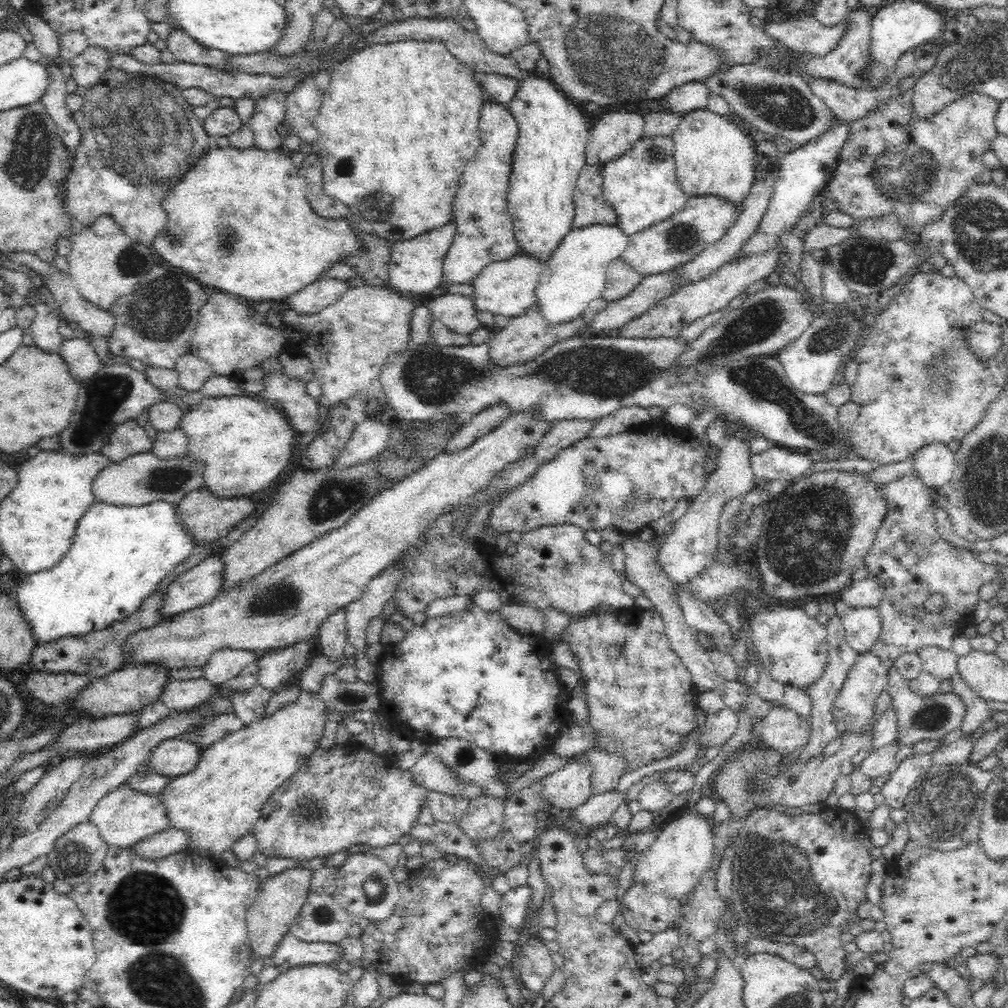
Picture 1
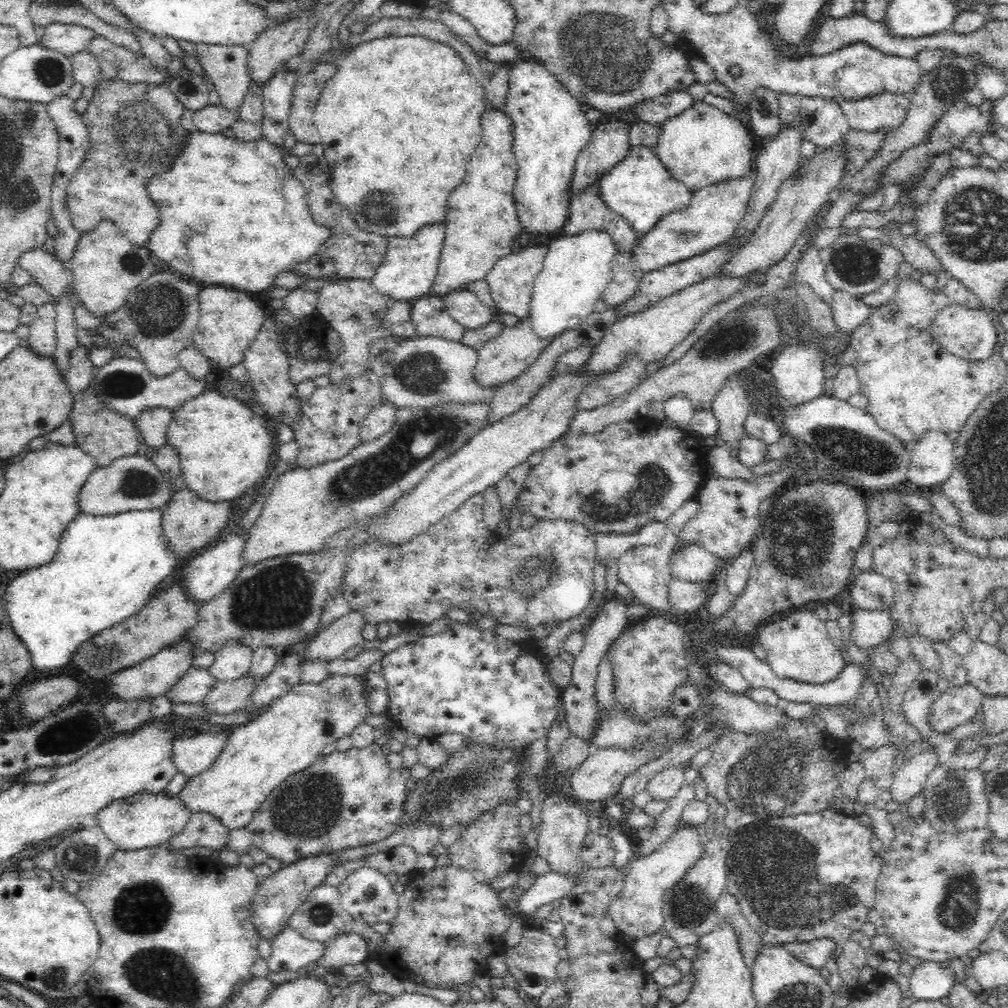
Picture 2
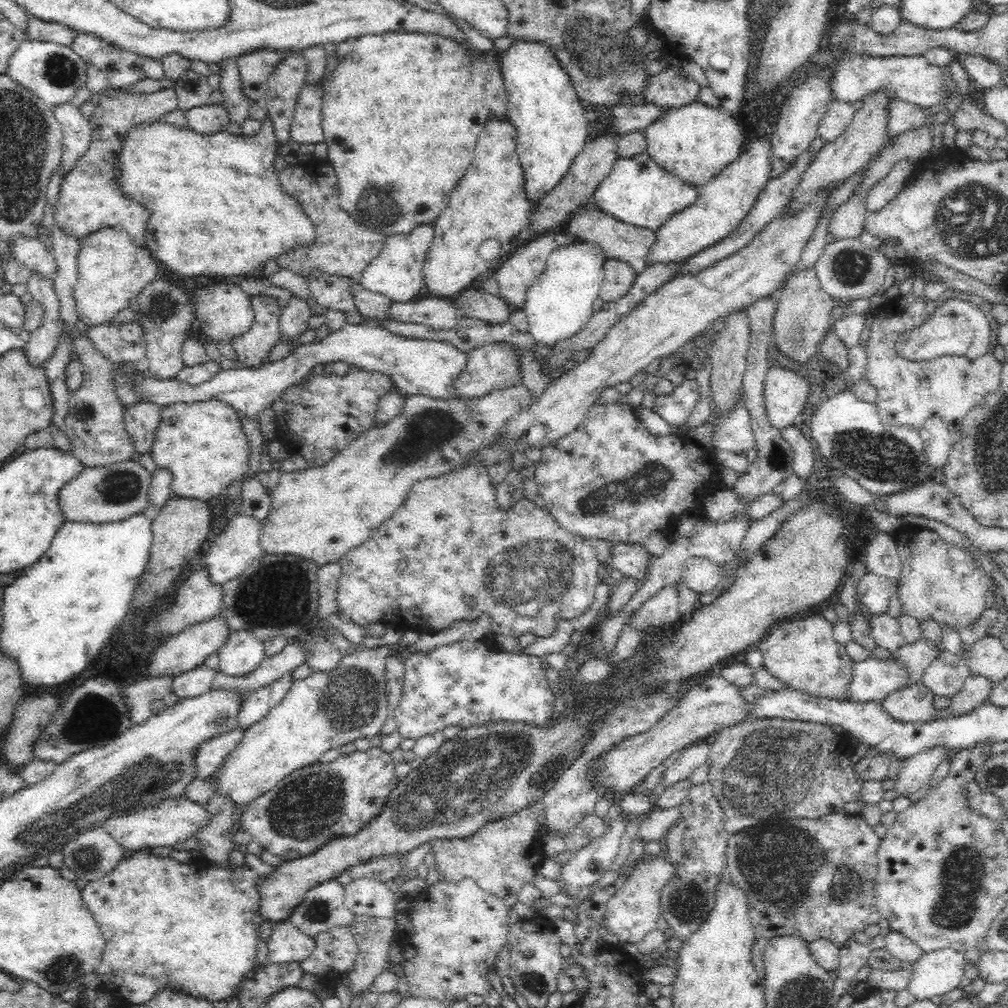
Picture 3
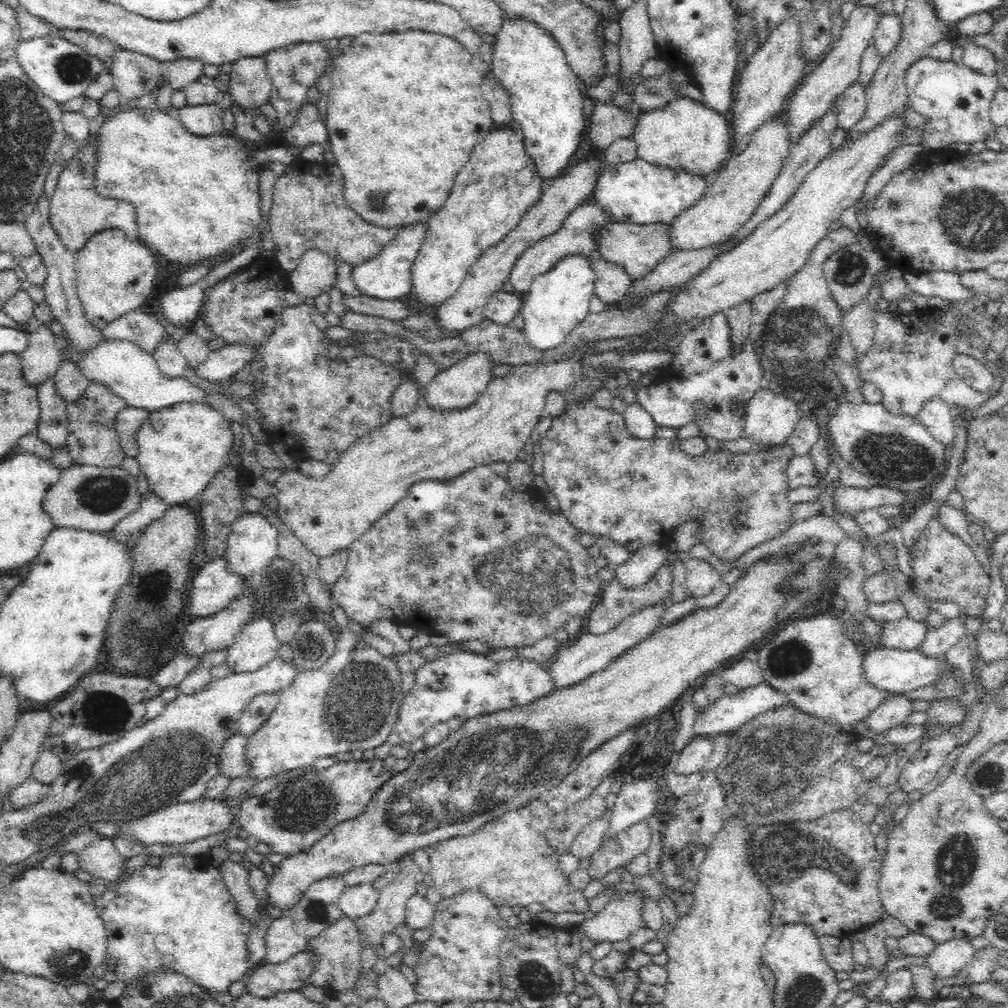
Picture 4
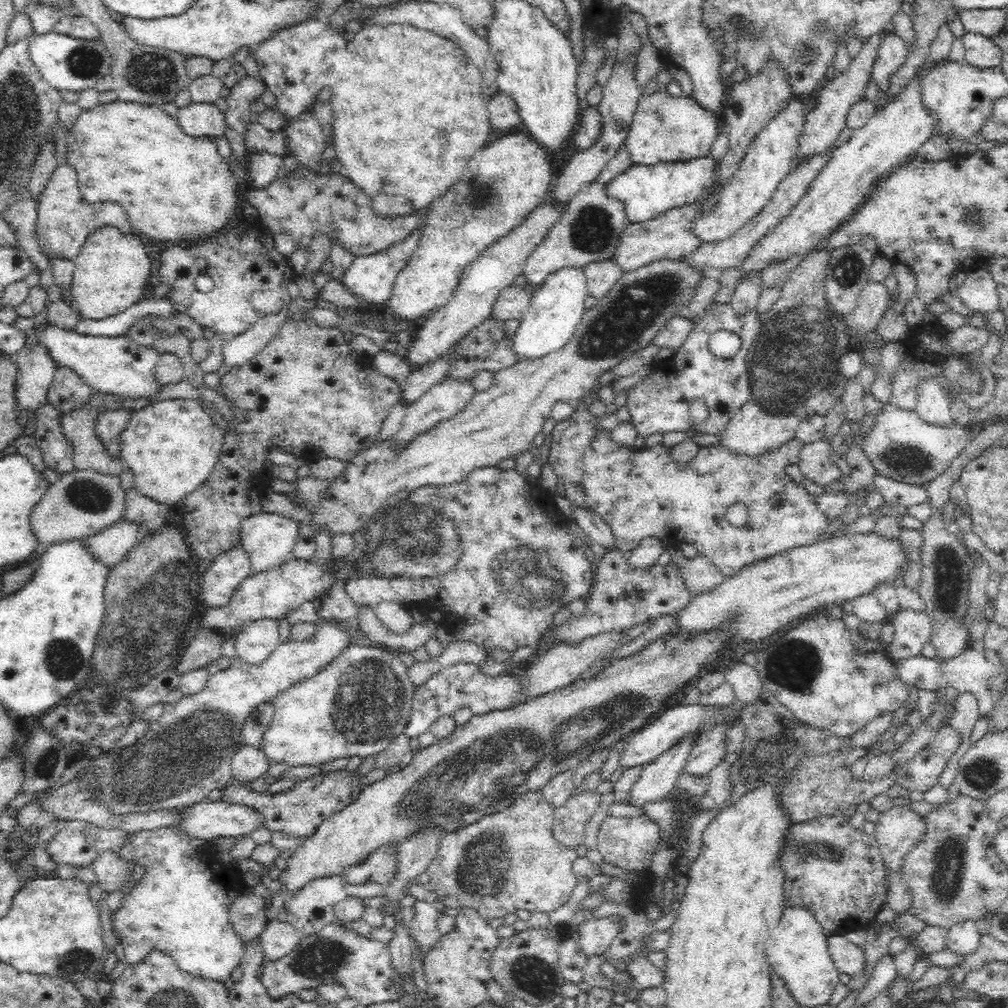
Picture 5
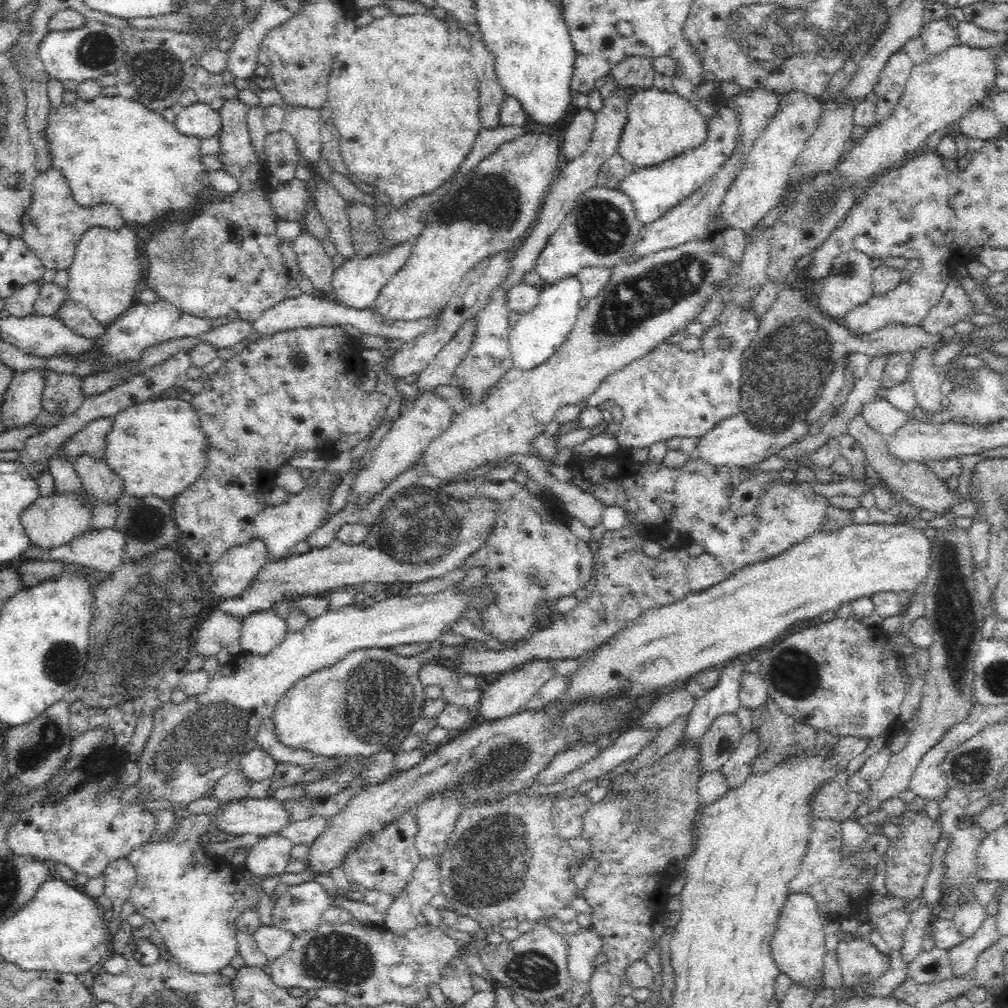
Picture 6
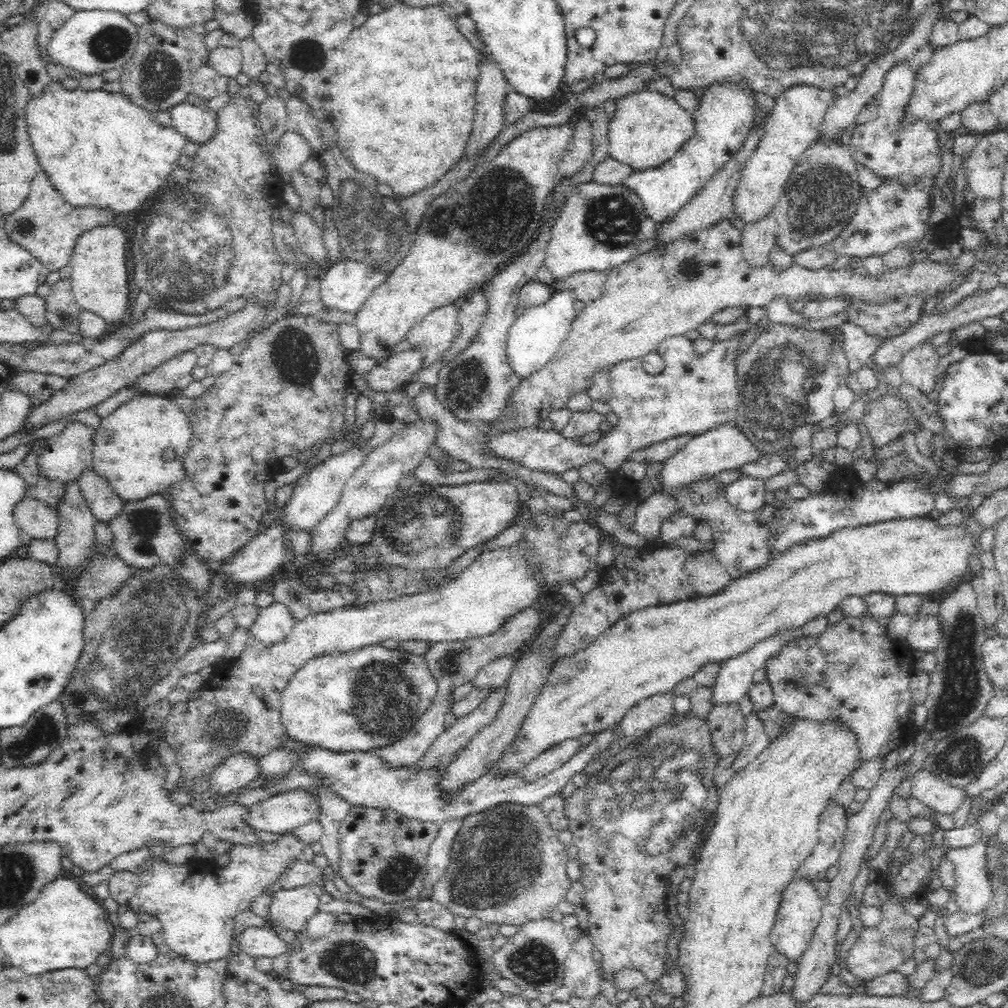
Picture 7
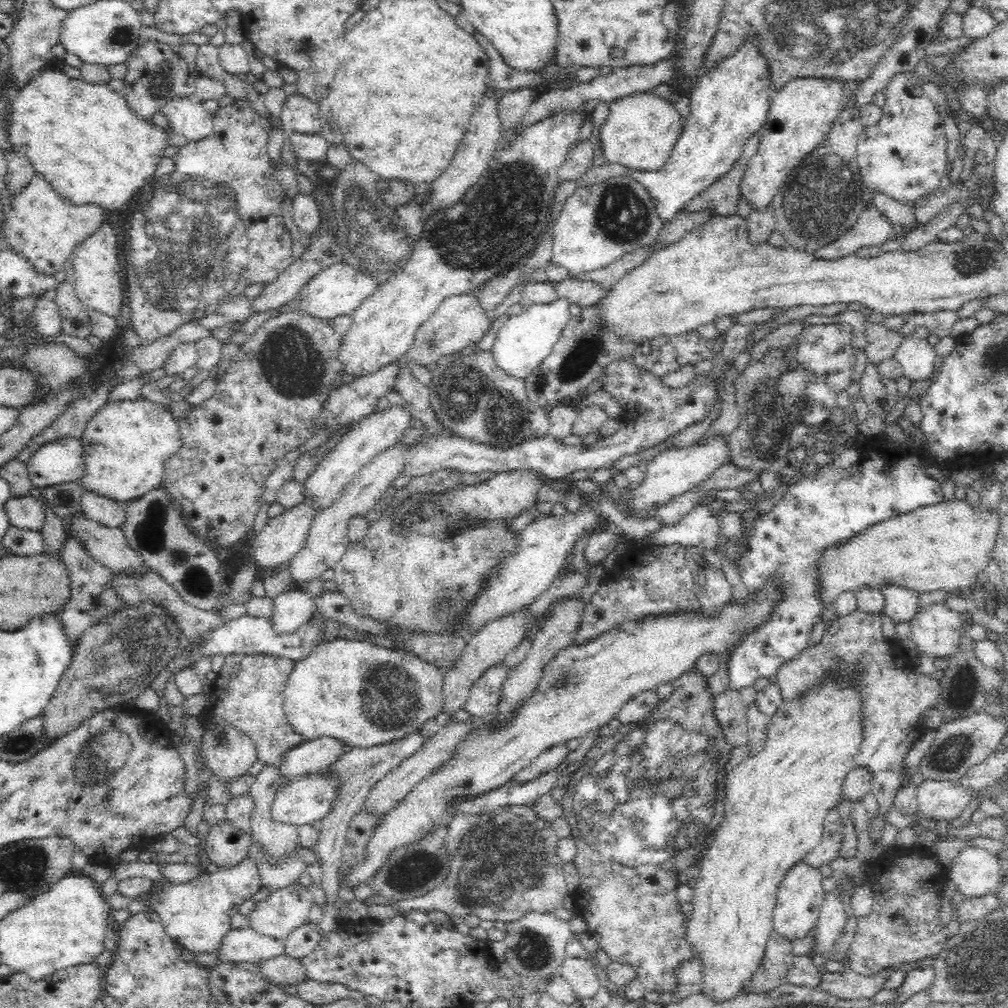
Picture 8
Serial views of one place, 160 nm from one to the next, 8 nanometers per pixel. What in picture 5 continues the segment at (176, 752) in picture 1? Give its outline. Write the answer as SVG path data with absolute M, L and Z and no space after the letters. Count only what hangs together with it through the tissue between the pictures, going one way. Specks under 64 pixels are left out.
M242 746L234 754L231 769L234 778L240 782L252 782L264 777L270 768L270 759L262 749Z

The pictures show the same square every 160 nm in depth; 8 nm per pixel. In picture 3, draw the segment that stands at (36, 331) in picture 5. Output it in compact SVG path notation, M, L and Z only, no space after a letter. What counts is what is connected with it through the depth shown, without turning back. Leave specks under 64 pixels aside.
M346 323L340 330L330 333L322 340L315 339L309 344L299 345L291 355L276 362L264 364L258 368L224 369L220 374L212 376L206 382L190 385L180 381L178 377L162 379L154 377L144 362L115 364L117 372L133 374L135 379L129 384L138 403L152 403L160 407L172 404L208 402L218 400L231 406L234 410L248 415L260 426L259 417L264 408L278 397L291 384L297 383L316 364L333 362L345 367L360 367L365 371L386 373L393 380L394 390L408 395L426 395L432 398L448 399L449 384L463 370L466 362L466 352L462 352L453 344L434 340L416 340L410 337L398 336L386 329L366 323Z

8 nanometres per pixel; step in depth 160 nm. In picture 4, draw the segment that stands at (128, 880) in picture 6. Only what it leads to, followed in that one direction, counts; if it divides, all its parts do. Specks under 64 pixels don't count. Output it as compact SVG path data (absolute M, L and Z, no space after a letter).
M102 837L78 856L84 872L104 882L114 882L122 874L123 856L119 854L110 837Z

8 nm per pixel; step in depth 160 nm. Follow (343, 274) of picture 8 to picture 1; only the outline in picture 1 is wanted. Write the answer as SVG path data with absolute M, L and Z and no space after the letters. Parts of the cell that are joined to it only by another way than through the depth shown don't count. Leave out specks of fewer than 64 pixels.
M449 223L416 236L412 240L398 241L391 248L388 265L389 283L387 288L402 294L430 294L434 288L442 286L442 267L447 250L452 244L456 223Z

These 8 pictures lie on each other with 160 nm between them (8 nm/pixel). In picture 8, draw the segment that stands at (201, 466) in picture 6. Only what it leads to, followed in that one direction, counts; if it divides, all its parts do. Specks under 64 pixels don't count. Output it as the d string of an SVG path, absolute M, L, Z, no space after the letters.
M144 398L106 404L87 420L79 440L82 443L82 459L86 466L85 472L78 479L79 488L117 502L134 501L150 490L161 488L164 462L174 456L183 445L183 439L178 435L178 422L168 411L168 407Z

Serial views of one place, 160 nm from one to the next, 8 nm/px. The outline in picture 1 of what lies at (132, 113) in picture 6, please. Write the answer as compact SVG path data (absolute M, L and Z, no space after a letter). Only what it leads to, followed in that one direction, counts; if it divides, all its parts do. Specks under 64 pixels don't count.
M213 142L210 146L191 164L181 177L175 181L176 186L169 188L162 197L162 210L167 214L168 220L159 234L154 238L153 247L166 262L170 262L176 268L182 268L188 272L196 282L199 282L207 291L220 290L237 297L239 300L276 301L282 300L320 278L322 272L338 264L338 260L348 253L357 251L358 241L354 237L352 229L347 220L338 218L336 220L324 220L320 218L310 206L305 196L306 182L305 178L298 173L298 168L292 163L290 157L284 155L282 147L274 150L262 150L260 147L250 147L239 149L232 145L226 148L220 148Z

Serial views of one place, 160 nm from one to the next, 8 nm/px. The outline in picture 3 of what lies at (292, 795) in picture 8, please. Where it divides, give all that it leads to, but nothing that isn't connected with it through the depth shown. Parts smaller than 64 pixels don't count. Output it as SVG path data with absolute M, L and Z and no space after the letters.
M184 796L174 800L164 800L158 806L150 806L130 814L114 814L104 822L104 829L124 850L139 851L186 842L204 826L208 826L210 820L212 820L212 814L204 805L195 803Z

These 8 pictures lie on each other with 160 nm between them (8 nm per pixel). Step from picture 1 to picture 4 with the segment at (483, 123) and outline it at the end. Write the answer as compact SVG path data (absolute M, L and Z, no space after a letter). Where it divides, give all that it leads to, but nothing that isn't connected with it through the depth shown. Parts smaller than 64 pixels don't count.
M496 128L488 133L486 138L474 148L474 156L470 158L466 168L462 168L462 172L458 174L456 184L446 202L428 217L426 240L410 267L410 290L406 296L407 304L438 306L446 302L460 288L470 266L476 262L480 253L500 240L504 240L526 211L538 202L543 192L542 181L542 175L538 173L536 163L526 153L524 137L520 131Z

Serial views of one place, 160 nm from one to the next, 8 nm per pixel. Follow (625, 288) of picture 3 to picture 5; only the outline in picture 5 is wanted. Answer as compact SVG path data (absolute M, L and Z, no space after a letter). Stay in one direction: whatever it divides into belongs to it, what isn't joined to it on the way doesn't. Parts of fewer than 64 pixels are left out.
M613 259L588 263L583 268L587 282L587 291L594 298L602 298L616 284L618 277L623 273Z

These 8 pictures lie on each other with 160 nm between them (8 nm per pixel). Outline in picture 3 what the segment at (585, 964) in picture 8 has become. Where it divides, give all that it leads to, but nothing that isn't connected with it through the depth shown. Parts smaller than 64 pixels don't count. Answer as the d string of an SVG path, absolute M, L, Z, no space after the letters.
M644 855L634 865L623 886L610 897L602 921L603 927L606 927L610 934L614 934L620 944L630 943L636 945L640 943L646 934L657 930L661 888L673 874L673 866L661 860L660 856L650 857Z

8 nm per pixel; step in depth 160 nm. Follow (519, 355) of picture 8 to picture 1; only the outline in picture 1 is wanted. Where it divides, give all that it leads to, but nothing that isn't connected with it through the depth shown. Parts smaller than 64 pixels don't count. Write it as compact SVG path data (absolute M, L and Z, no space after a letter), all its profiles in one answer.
M608 224L572 228L544 260L535 290L536 305L542 318L550 326L554 326L572 322L583 315L592 300L602 297L606 288L608 266L615 258L622 256L628 240L622 229Z

